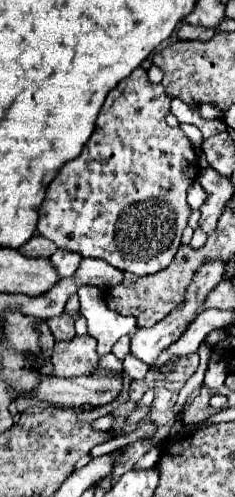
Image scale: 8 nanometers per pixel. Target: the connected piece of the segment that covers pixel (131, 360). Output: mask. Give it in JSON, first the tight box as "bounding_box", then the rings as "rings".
{"bounding_box":[123,353,149,380],"rings":[[[128,353],[123,361],[123,371],[126,372],[133,380],[143,379],[149,370],[142,361],[137,360],[131,353]]]}

